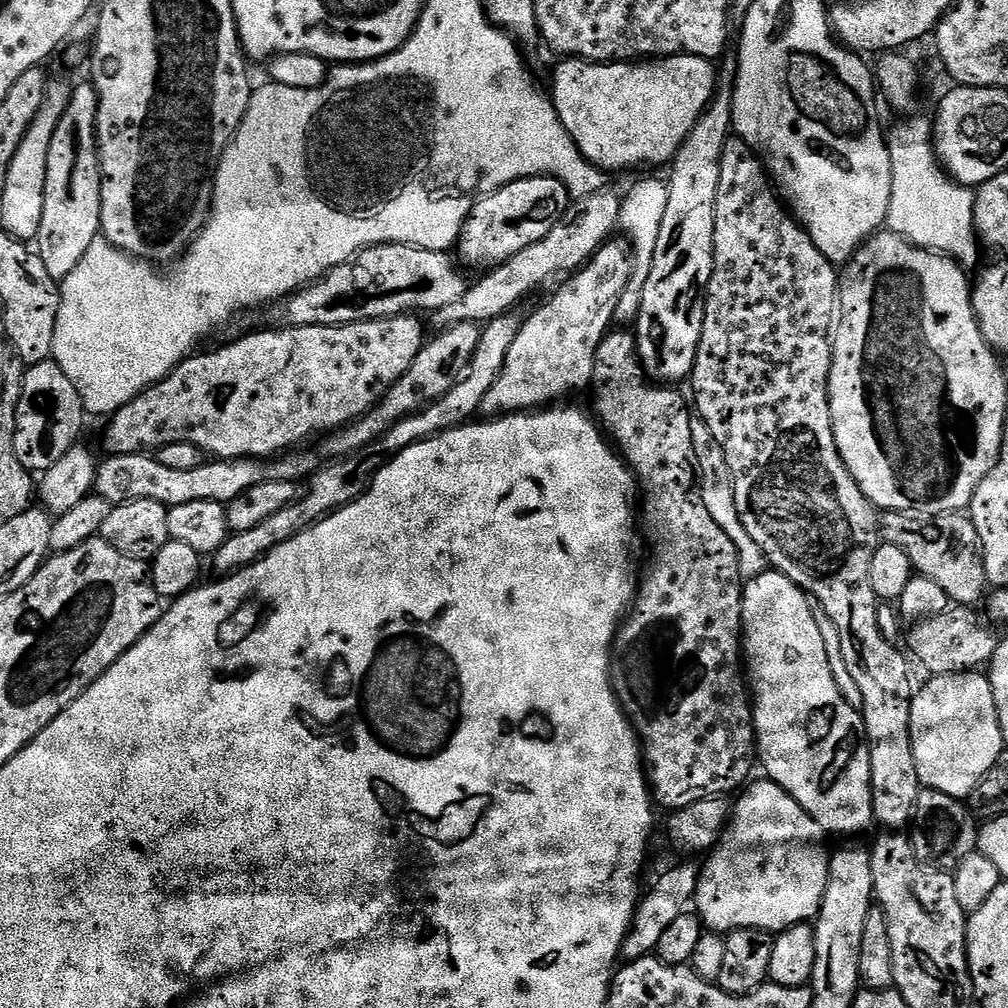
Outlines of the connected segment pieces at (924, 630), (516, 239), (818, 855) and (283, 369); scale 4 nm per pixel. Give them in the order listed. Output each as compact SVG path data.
M950 606L942 614L913 623L912 633L908 636L907 651L911 653L914 660L916 655L915 663L917 665L920 663L932 676L983 669L996 652L998 636L987 628L989 625L985 623L982 616L980 621L976 611L977 609L972 606Z
M553 176L522 178L502 186L488 196L479 197L462 226L460 239L454 245L455 251L460 251L459 263L465 269L497 268L498 265L514 258L518 250L526 250L526 246L542 242L542 238L546 238L550 230L554 230L554 226L568 209L569 203L566 186Z
M760 778L757 784L749 783L736 798L734 815L715 848L707 853L708 861L699 869L694 908L701 924L707 931L717 934L739 928L757 928L779 934L786 928L811 921L820 912L828 885L830 852L824 849L825 832L800 804L794 802L794 798L790 798L790 794L786 794L786 790L782 790L782 786L767 778Z
M409 314L406 316L391 316L390 318L382 318L381 320L367 320L366 322L358 322L357 324L343 324L335 328L334 326L306 326L305 328L281 328L279 330L259 330L253 336L244 336L241 340L236 340L233 344L228 344L225 348L220 348L217 352L204 352L199 354L193 354L184 361L182 361L175 370L173 370L167 378L160 380L157 384L153 384L151 388L147 388L144 392L140 392L133 400L126 402L126 406L122 406L118 411L112 413L110 419L107 421L108 429L104 432L104 448L105 453L108 456L121 456L122 454L152 454L155 453L157 448L166 446L167 444L173 444L174 442L190 442L190 446L198 446L209 457L218 460L247 460L249 458L275 458L281 454L287 453L289 450L296 450L301 447L300 444L307 436L320 436L325 434L331 434L341 428L344 428L348 424L354 423L359 420L360 417L365 416L372 407L383 398L388 391L394 386L394 382L398 382L398 378L402 378L402 374L406 374L406 370L410 370L410 366L414 362L414 358L418 358L420 351L424 349L426 343L426 335L424 336L424 328L419 324L415 315Z

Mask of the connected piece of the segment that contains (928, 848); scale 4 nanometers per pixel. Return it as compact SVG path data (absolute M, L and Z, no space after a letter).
M924 786L912 807L910 835L914 854L921 862L929 868L955 870L966 854L977 851L978 821L963 799L947 790L939 792L936 788Z

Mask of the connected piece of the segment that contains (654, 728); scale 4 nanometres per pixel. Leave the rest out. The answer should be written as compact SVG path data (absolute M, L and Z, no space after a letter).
M612 330L609 331L608 335L602 338L602 342L598 346L598 350L594 350L594 374L592 375L592 383L590 385L590 393L592 392L592 404L596 407L596 412L594 411L595 419L598 421L601 429L610 437L611 443L615 445L621 456L624 457L627 465L632 470L633 476L636 477L636 482L639 491L643 493L644 496L644 512L642 508L642 528L648 531L648 544L652 547L652 561L648 564L648 569L645 570L644 576L642 572L642 579L638 584L638 591L636 593L636 599L632 601L631 609L626 617L626 619L621 623L620 631L616 633L616 643L614 663L612 666L612 688L616 691L616 696L620 700L621 706L624 707L624 712L628 716L628 721L631 722L632 727L636 730L636 735L640 737L640 742L642 745L642 755L646 765L646 775L648 777L648 782L650 785L650 791L654 797L655 803L660 804L667 810L679 810L685 808L686 806L694 806L694 802L702 802L703 800L709 800L715 796L727 797L728 792L735 793L737 789L741 786L747 785L749 783L750 777L748 775L752 772L752 764L754 768L754 761L757 759L758 753L756 751L756 728L752 725L752 702L750 699L750 688L746 683L746 672L742 667L742 629L744 627L744 586L746 583L745 577L740 577L740 572L742 572L742 566L738 562L738 550L734 546L734 542L730 542L730 538L727 537L722 531L722 526L718 526L718 522L714 522L714 518L710 518L710 514L706 510L706 506L702 502L702 494L700 493L700 473L696 471L696 459L694 458L694 438L690 438L690 418L693 413L690 411L690 404L687 399L683 400L682 397L676 393L677 389L672 386L653 386L650 383L650 377L647 372L645 372L644 367L640 365L640 355L636 349L636 337L631 331L628 330Z

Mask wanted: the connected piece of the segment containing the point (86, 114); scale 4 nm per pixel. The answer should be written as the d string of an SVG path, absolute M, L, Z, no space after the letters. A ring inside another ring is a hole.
M91 83L76 84L72 89L72 97L58 122L58 130L54 130L54 138L50 138L50 154L46 157L46 194L42 202L42 226L34 241L35 251L39 252L50 278L63 282L70 270L82 262L82 254L90 250L90 246L101 235L100 215L102 214L102 174L100 173L100 155L96 145L96 119L100 99Z

